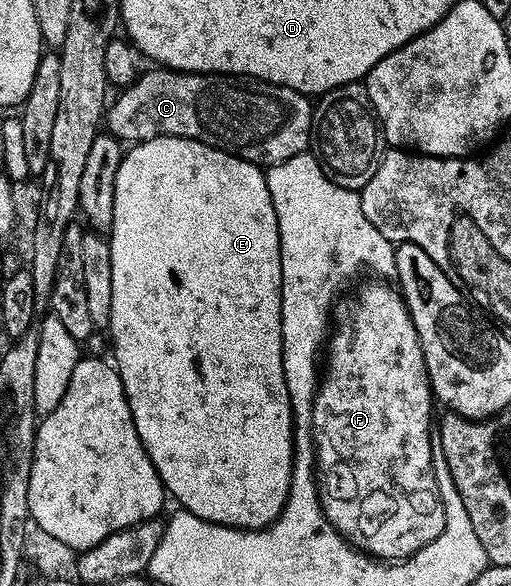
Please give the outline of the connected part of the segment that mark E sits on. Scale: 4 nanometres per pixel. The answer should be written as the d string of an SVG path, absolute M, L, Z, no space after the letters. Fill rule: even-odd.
M162 134L162 135L161 135L161 137L159 137L159 138L152 138L152 139L151 139L151 140L147 140L147 141L146 141L146 142L139 142L139 143L136 143L136 144L133 144L133 145L130 145L130 146L129 146L129 147L128 147L128 149L126 149L126 150L125 150L125 151L124 151L124 154L123 154L123 157L122 157L122 160L121 160L121 163L120 163L120 164L119 164L119 172L118 172L118 173L117 173L117 175L116 175L116 176L115 176L115 212L114 212L114 213L113 213L113 226L112 226L112 227L111 227L111 229L110 229L110 230L108 230L108 232L107 232L107 241L108 241L108 244L109 244L109 251L110 251L110 252L111 252L111 312L110 312L110 313L109 313L109 325L108 325L108 327L107 327L107 333L109 333L109 334L110 334L110 336L111 336L111 337L113 337L113 358L114 358L114 359L113 359L113 358L112 358L112 361L113 361L113 362L114 362L114 363L115 363L115 369L116 369L116 371L117 371L117 375L119 375L119 376L120 376L120 377L121 377L121 383L122 383L122 384L123 384L123 388L124 388L124 389L125 389L125 395L126 395L126 396L127 396L127 397L129 397L129 407L130 407L130 408L131 408L131 416L132 416L132 417L133 417L133 423L134 423L134 424L135 424L135 428L136 428L136 429L137 429L137 435L138 435L138 436L139 436L139 440L140 440L140 441L141 441L141 443L142 443L142 444L143 444L143 448L144 448L144 449L145 449L145 451L146 451L146 452L147 452L147 456L148 456L148 457L149 457L149 459L150 459L150 460L152 460L152 461L153 461L153 467L155 467L155 469L156 469L156 470L157 470L157 475L159 475L159 476L160 476L160 478L161 478L161 483L162 483L162 484L164 484L164 486L165 486L165 488L166 488L166 491L168 491L168 493L169 493L169 494L170 494L170 495L172 495L172 497L173 497L173 494L174 494L174 496L175 496L175 497L177 497L177 498L178 498L178 500L179 500L179 501L181 501L181 503L179 503L179 506L180 506L180 509L182 509L182 510L189 510L189 511L191 511L191 513L192 513L192 514L194 514L194 515L195 515L195 516L199 516L199 517L200 517L200 518L202 518L202 519L203 519L203 521L205 521L205 522L214 522L214 523L215 523L215 524L219 524L219 525L220 525L220 526L235 526L235 527L237 527L237 529L238 529L238 530L263 530L263 529L265 529L265 527L266 527L266 526L269 526L269 525L271 525L271 524L272 524L272 523L273 523L273 522L274 522L274 521L275 521L275 519L277 519L277 517L279 517L279 516L280 516L280 514L281 514L281 510L282 510L282 508L283 508L283 507L284 507L284 506L285 506L285 501L286 501L286 500L287 500L287 496L288 496L288 495L289 495L289 485L290 485L290 484L291 484L291 476L292 476L292 475L293 475L293 409L292 409L292 408L291 408L291 396L290 396L290 395L289 395L289 393L288 393L288 392L287 392L287 380L286 380L286 379L285 379L285 377L284 377L284 376L283 376L283 344L282 344L282 343L281 343L281 241L280 241L280 240L279 240L279 224L278 224L278 223L277 223L277 217L276 217L276 216L275 216L275 208L274 208L274 207L273 207L273 201L272 201L272 200L271 200L271 192L270 192L270 191L269 191L269 189L268 189L268 188L267 188L267 180L266 180L266 179L265 179L265 170L264 170L264 169L262 169L262 167L260 167L260 166L257 166L257 165L255 165L255 163L254 163L254 162L249 162L249 161L248 161L248 160L246 160L246 159L245 159L245 158L237 158L237 157L235 157L235 156L234 156L234 154L226 154L226 153L225 153L225 151L224 151L224 150L217 150L217 149L216 149L216 148L215 148L215 147L214 147L214 146L204 146L204 145L203 145L203 143L202 143L202 142L198 142L198 141L197 141L197 139L196 139L196 138L176 138L176 137L175 137L175 136L167 136L167 135L166 135L166 134Z

